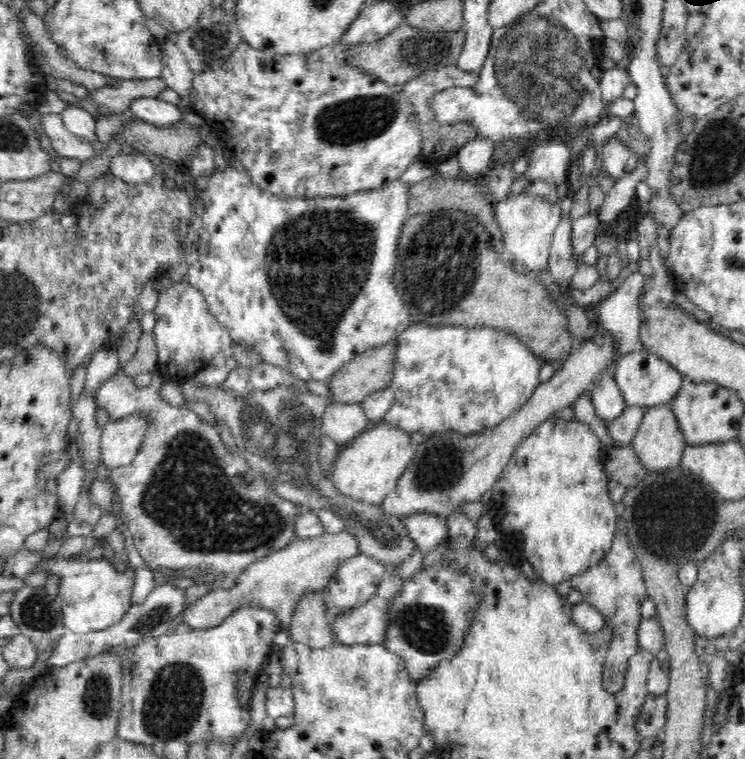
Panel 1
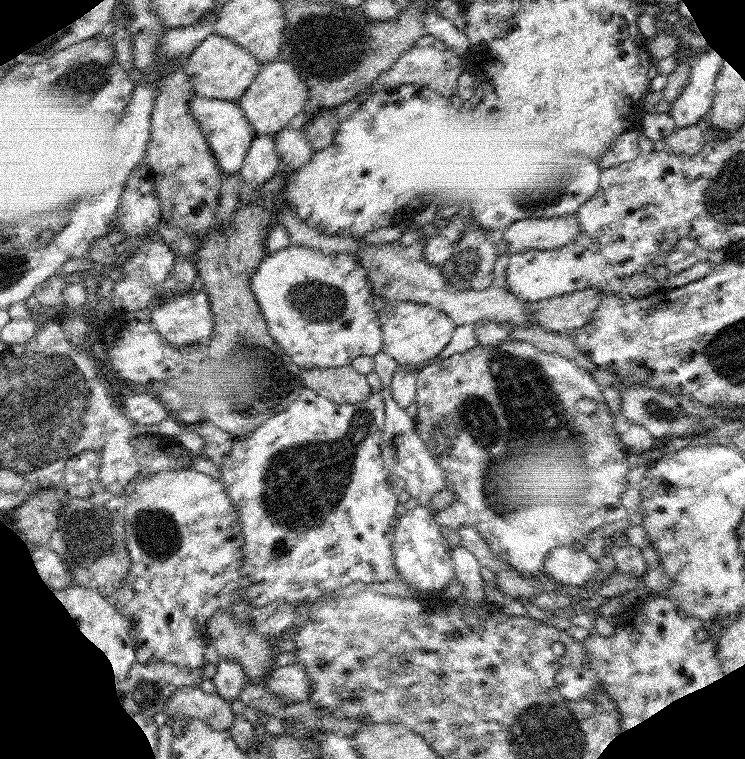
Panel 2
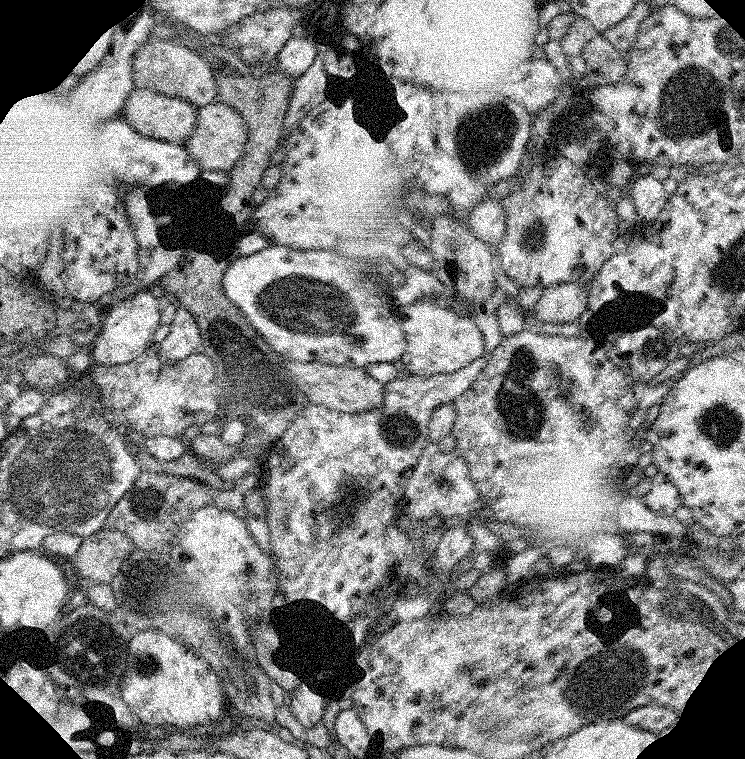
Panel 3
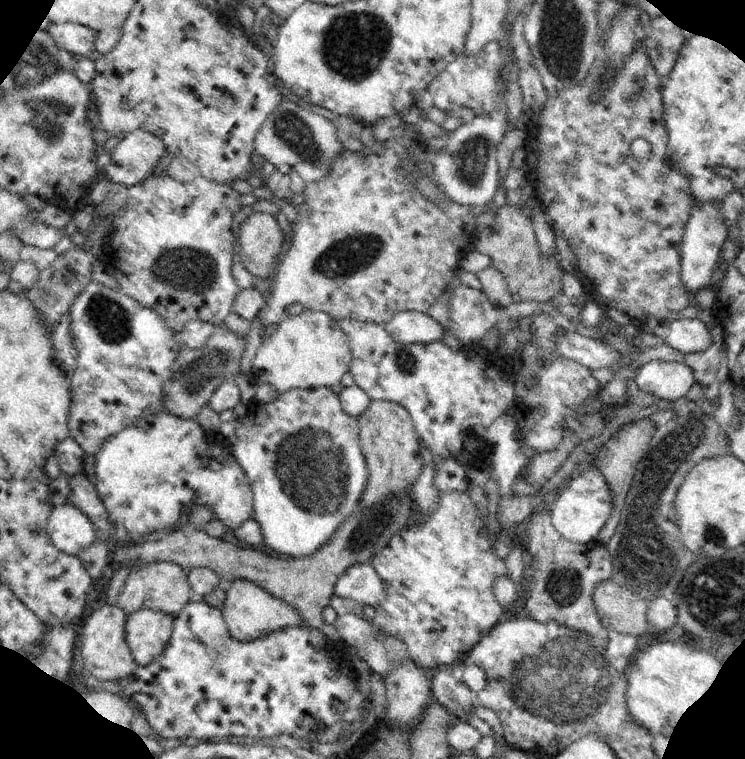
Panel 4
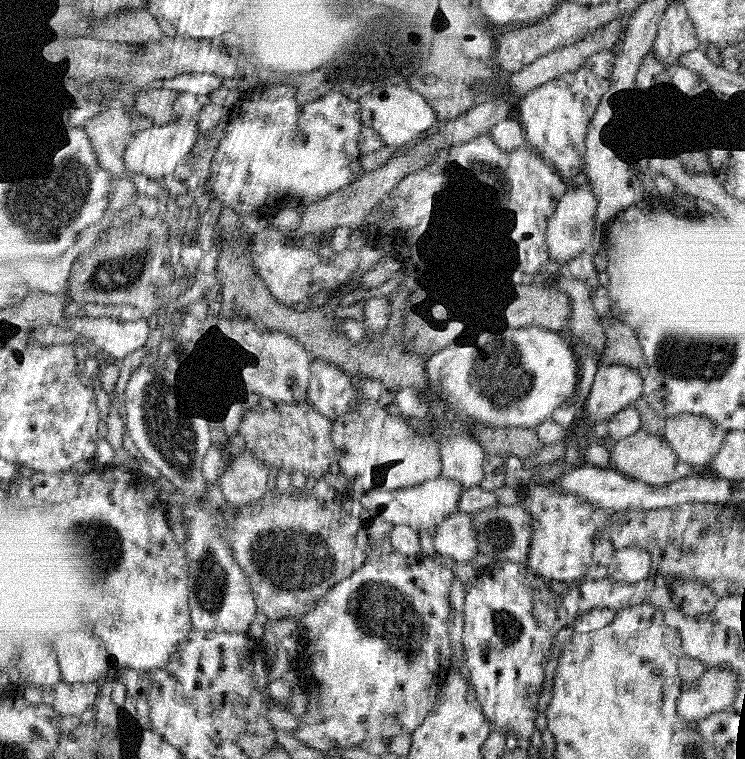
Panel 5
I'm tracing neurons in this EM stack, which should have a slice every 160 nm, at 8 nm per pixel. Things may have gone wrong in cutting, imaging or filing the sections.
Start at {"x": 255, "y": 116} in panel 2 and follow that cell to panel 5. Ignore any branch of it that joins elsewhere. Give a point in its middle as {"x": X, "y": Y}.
{"x": 641, "y": 456}

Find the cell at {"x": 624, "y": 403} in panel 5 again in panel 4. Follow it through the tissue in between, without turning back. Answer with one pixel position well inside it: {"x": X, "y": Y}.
{"x": 251, "y": 612}

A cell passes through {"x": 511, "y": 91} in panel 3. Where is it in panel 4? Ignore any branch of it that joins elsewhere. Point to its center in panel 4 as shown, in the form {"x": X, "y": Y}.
{"x": 63, "y": 355}

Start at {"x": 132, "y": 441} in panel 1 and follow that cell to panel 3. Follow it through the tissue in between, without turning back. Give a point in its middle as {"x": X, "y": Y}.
{"x": 635, "y": 517}

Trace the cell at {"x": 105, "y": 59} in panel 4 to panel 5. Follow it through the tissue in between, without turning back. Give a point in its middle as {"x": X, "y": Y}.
{"x": 210, "y": 704}

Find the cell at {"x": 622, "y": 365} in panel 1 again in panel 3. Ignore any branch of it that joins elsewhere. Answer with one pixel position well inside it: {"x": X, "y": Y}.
{"x": 100, "y": 252}

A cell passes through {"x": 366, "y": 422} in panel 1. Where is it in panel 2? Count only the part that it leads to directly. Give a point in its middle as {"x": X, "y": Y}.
{"x": 402, "y": 384}

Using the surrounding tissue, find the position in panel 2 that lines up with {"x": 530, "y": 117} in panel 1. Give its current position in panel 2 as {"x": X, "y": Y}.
{"x": 88, "y": 393}

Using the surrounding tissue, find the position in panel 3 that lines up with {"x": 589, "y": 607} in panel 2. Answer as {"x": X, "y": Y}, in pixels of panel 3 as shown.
{"x": 635, "y": 539}

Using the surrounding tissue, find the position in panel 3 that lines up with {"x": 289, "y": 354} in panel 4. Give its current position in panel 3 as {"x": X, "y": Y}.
{"x": 438, "y": 326}

